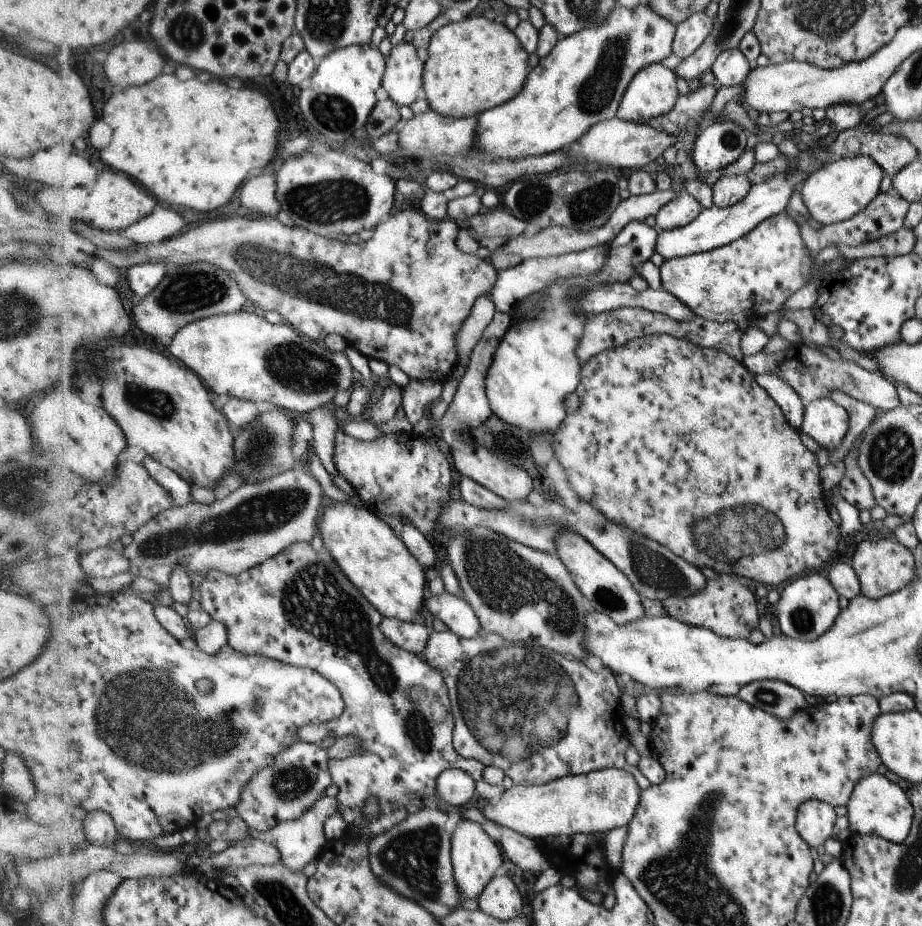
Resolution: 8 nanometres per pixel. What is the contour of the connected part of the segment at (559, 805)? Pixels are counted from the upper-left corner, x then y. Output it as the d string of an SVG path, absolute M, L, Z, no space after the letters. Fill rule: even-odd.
M607 768L583 775L568 775L543 785L514 785L504 789L498 802L482 802L484 815L499 825L541 842L548 835L606 833L627 825L642 800L636 778L625 769Z

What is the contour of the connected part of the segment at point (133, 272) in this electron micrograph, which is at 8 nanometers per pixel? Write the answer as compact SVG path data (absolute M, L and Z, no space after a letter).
M150 260L147 263L134 264L134 266L128 268L126 278L128 278L130 286L132 286L132 291L145 299L160 286L168 273L167 262Z

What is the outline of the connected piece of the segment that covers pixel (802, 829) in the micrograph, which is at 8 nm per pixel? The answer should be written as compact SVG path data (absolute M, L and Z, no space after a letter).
M810 799L799 806L796 828L805 842L813 847L820 847L832 836L834 822L836 812L830 803Z

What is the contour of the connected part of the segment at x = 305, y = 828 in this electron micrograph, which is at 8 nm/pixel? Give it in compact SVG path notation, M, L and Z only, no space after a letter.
M325 794L314 805L309 806L300 818L280 822L276 828L270 828L270 830L250 828L250 835L269 844L274 844L282 852L281 863L286 864L292 870L303 871L304 866L308 866L309 862L316 862L318 855L327 843L324 836L324 822L336 814L338 814L336 798Z

